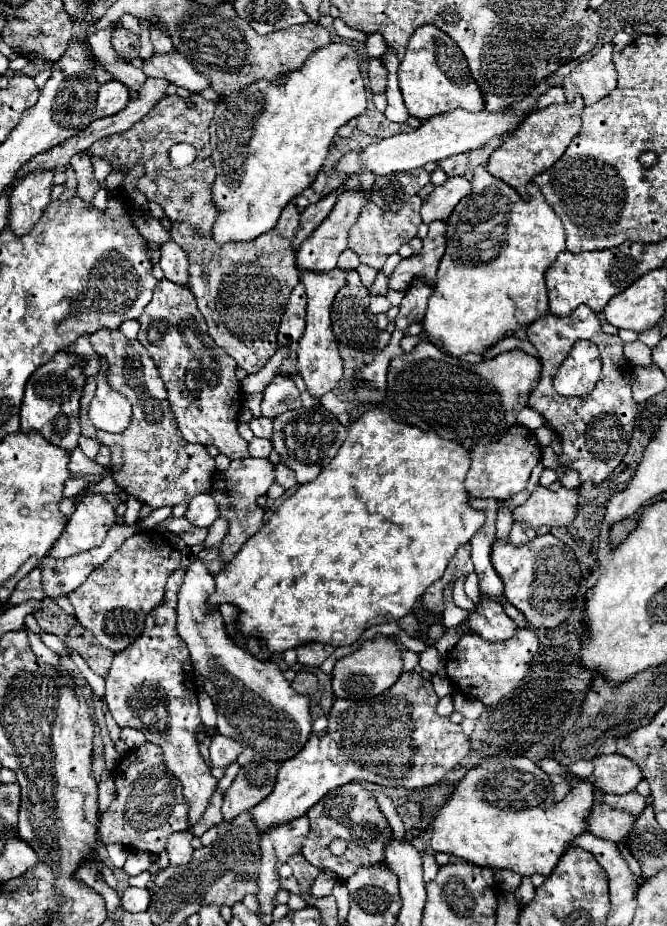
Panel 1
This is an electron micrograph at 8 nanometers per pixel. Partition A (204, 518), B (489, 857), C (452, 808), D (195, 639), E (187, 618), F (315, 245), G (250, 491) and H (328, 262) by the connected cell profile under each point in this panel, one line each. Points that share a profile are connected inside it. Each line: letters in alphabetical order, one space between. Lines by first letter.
A
B C
D E
F H
G

